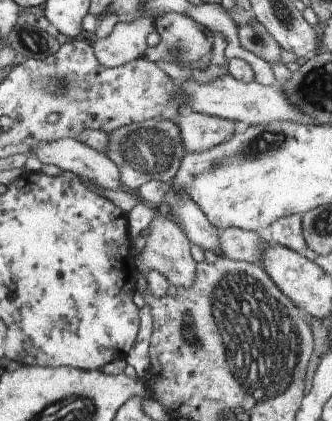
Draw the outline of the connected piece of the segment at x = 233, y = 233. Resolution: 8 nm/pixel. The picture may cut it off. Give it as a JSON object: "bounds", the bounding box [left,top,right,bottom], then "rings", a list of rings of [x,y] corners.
{"bounds":[216,227,266,263],"rings":[[[228,227],[216,230],[218,235],[218,249],[220,256],[231,260],[242,260],[250,263],[260,262],[262,247],[266,245],[255,232]]]}

